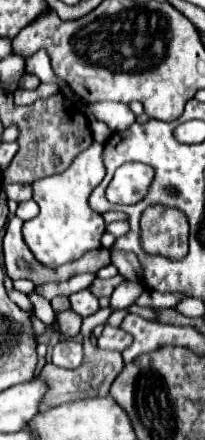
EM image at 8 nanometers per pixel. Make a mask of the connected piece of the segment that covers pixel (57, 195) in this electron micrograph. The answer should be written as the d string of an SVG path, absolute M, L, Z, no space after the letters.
M94 141L86 151L82 151L74 159L68 171L32 183L34 201L38 203L40 213L24 223L24 241L40 263L48 267L58 267L76 261L84 253L100 247L100 237L106 231L106 223L100 213L90 209L88 197L106 175L102 149L104 149L102 143Z

